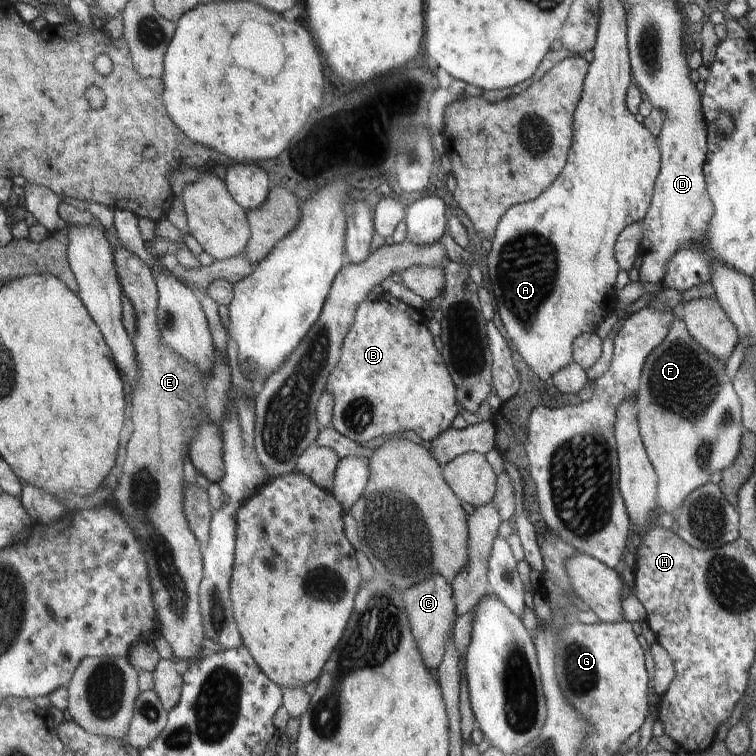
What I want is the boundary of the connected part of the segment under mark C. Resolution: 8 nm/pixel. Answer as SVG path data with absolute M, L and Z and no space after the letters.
M435 573L431 575L431 578L426 578L424 581L405 589L403 593L412 629L420 644L421 652L424 654L426 665L436 671L444 661L450 637L458 619L454 588L441 573Z

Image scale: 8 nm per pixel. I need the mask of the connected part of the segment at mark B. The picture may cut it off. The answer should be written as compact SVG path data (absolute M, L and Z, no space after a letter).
M373 293L369 295L356 312L356 322L344 340L340 363L328 378L326 391L335 399L333 427L355 444L369 442L385 434L399 435L405 430L413 430L422 440L433 442L448 431L459 414L460 404L456 384L441 351L435 348L433 336L427 324L411 320L389 300Z

